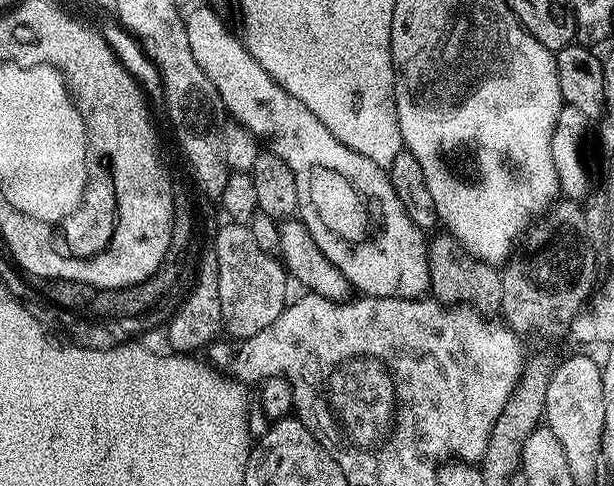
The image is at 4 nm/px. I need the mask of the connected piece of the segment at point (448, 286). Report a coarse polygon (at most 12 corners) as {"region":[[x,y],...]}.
{"region":[[451,234],[428,241],[442,304],[500,309],[501,273]]}

